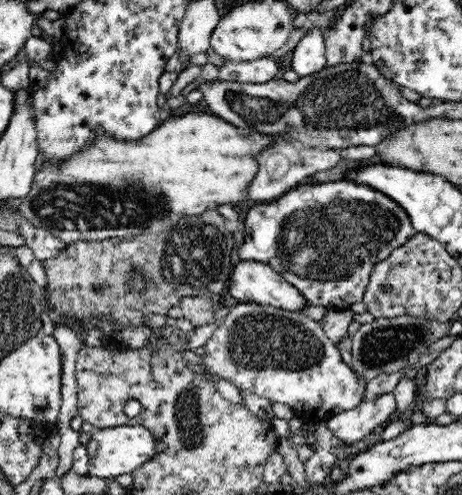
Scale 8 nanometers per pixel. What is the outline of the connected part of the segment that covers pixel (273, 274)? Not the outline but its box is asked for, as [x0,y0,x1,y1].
[228,261,310,312]

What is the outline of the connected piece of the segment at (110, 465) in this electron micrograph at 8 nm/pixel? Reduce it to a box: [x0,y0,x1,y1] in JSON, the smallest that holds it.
[86,425,165,478]

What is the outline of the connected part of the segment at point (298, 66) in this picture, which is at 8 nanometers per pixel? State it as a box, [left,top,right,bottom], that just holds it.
[291,27,326,76]

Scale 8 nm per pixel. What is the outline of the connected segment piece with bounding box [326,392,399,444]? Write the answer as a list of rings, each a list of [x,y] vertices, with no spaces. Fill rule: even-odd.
[[[395,392],[380,395],[374,400],[362,402],[352,410],[336,414],[326,425],[345,444],[354,443],[372,434],[378,426],[386,426],[392,421],[398,404]]]

